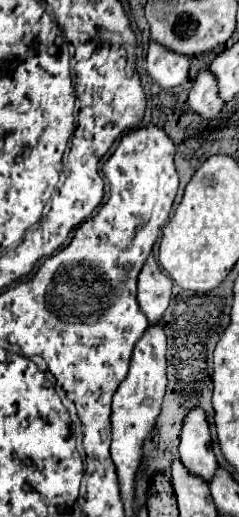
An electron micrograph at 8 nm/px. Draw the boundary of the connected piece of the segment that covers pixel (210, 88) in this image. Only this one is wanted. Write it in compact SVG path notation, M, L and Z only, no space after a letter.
M201 68L197 80L189 92L189 106L203 118L215 118L223 108L223 100L217 94L215 76L211 76L209 68Z

